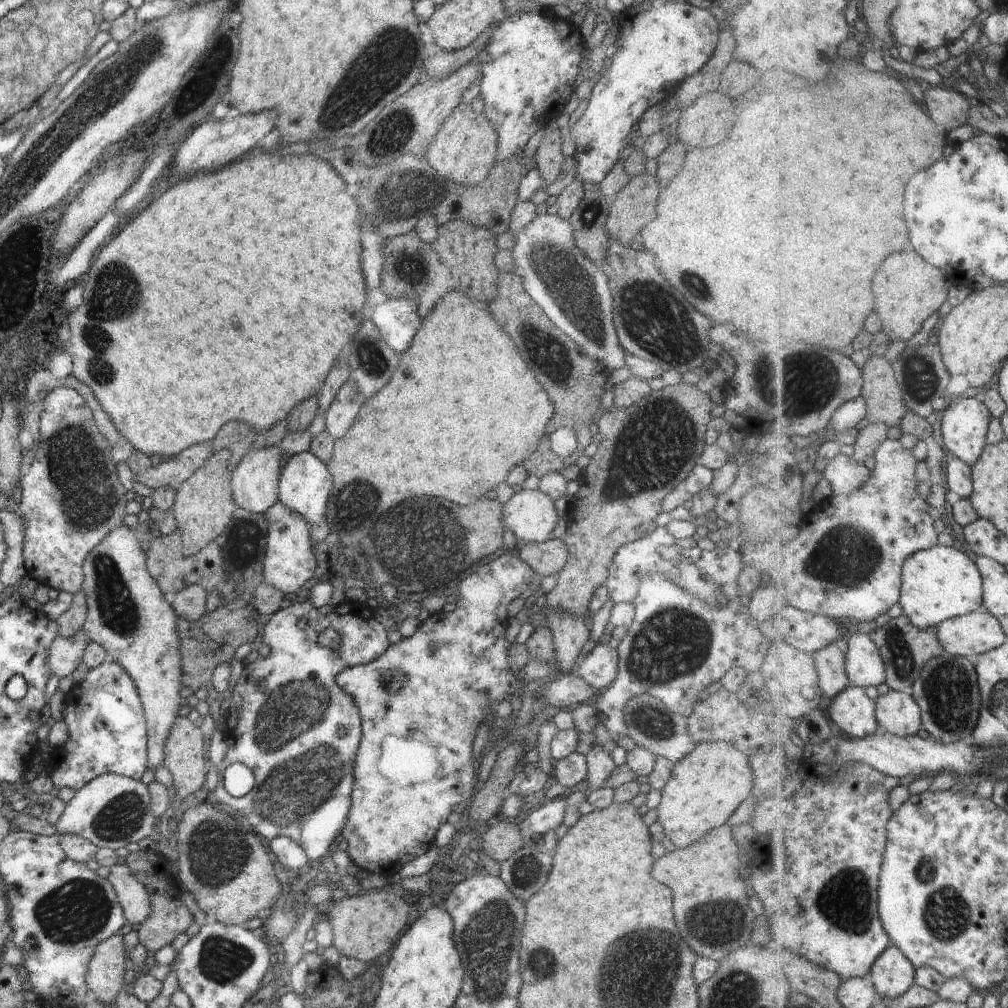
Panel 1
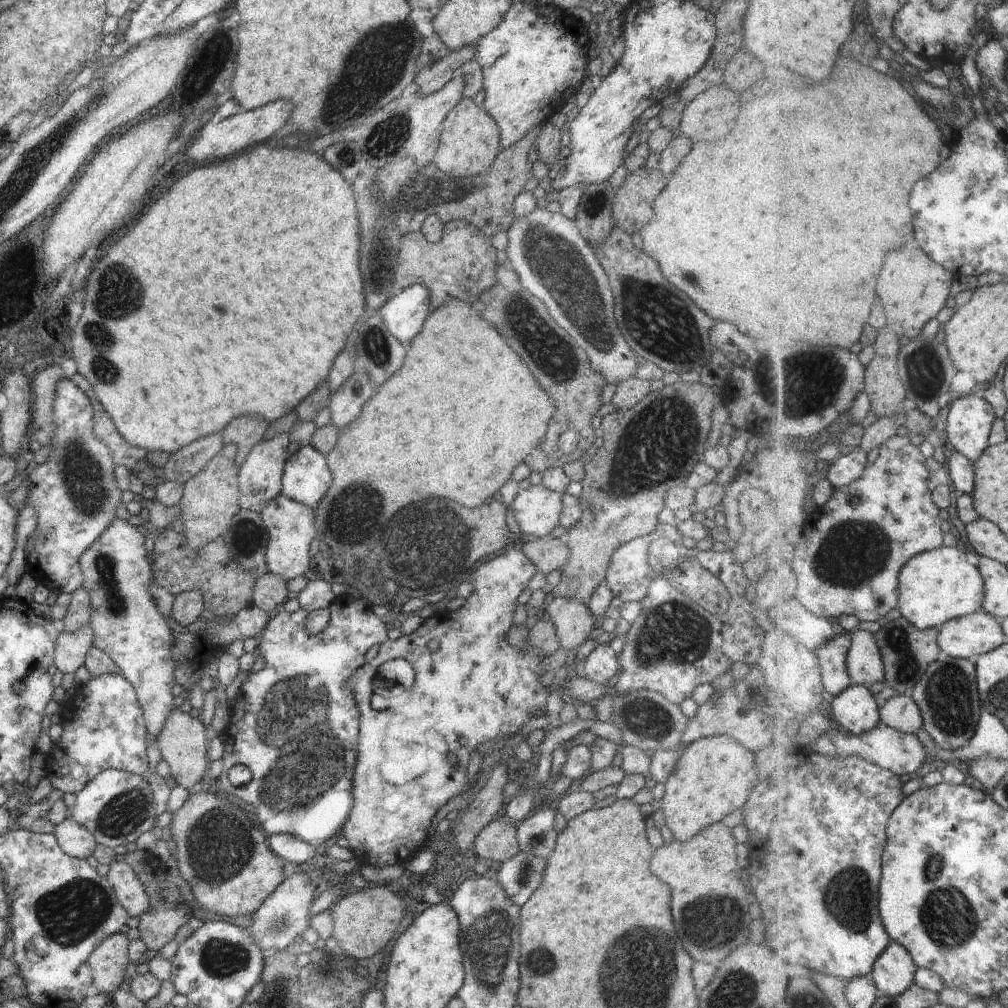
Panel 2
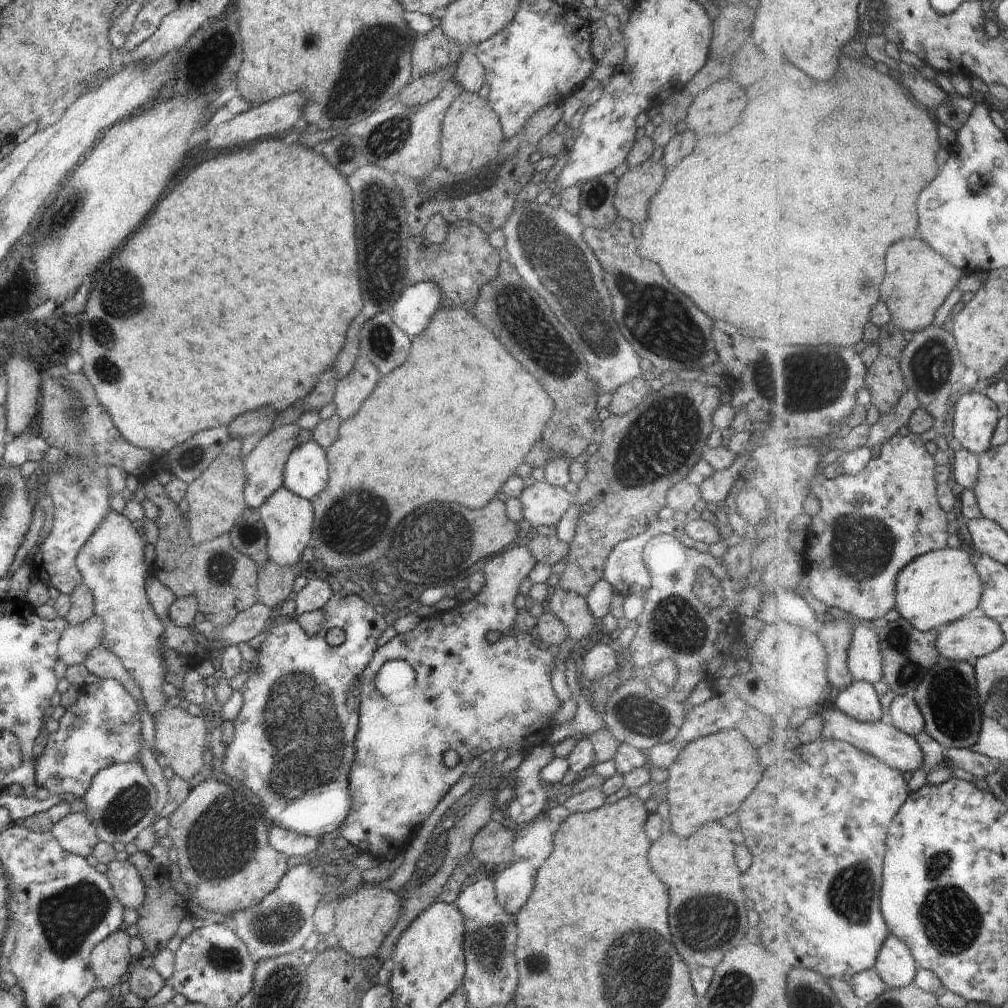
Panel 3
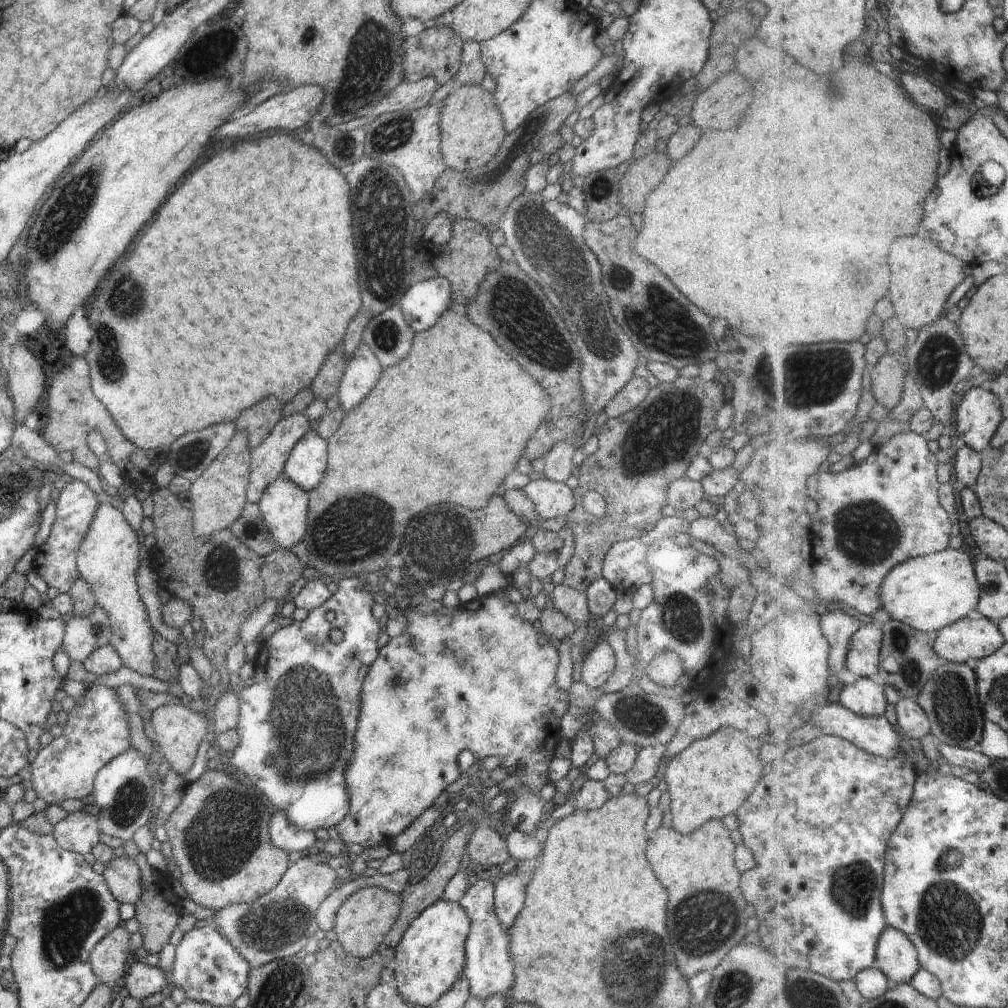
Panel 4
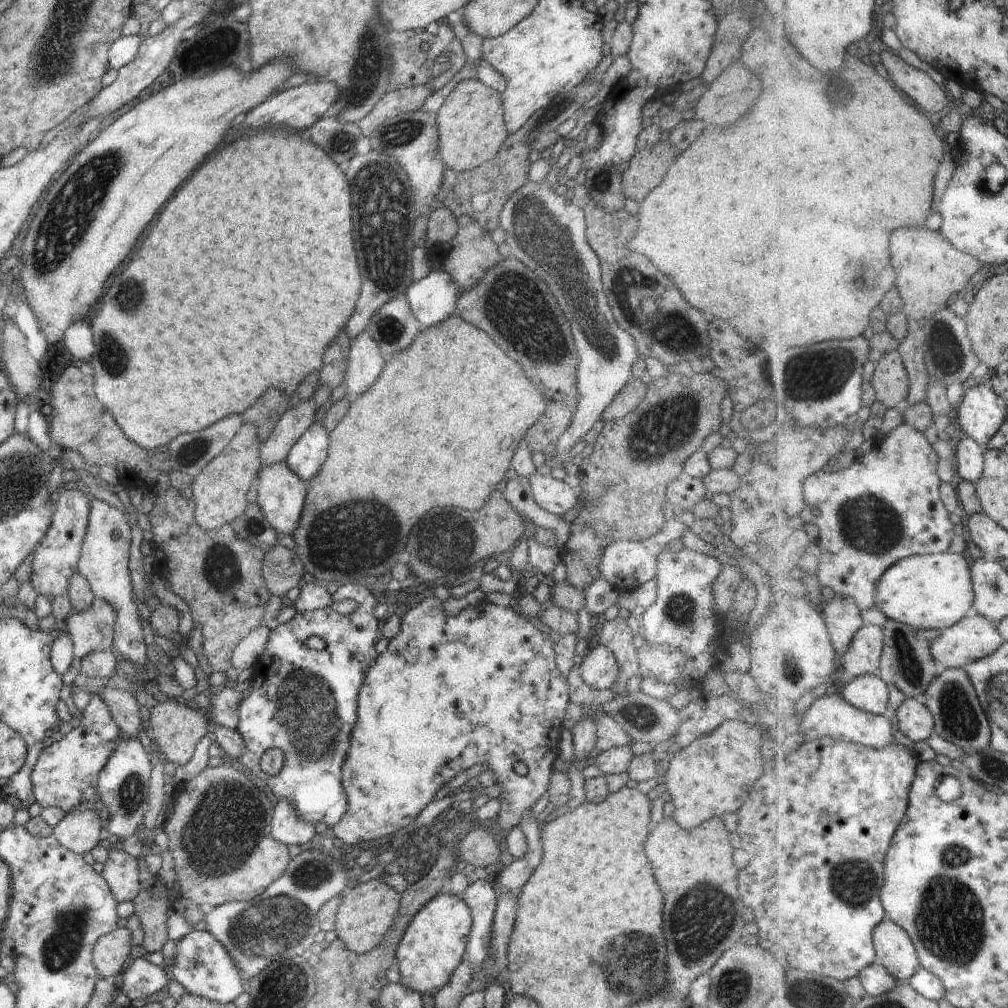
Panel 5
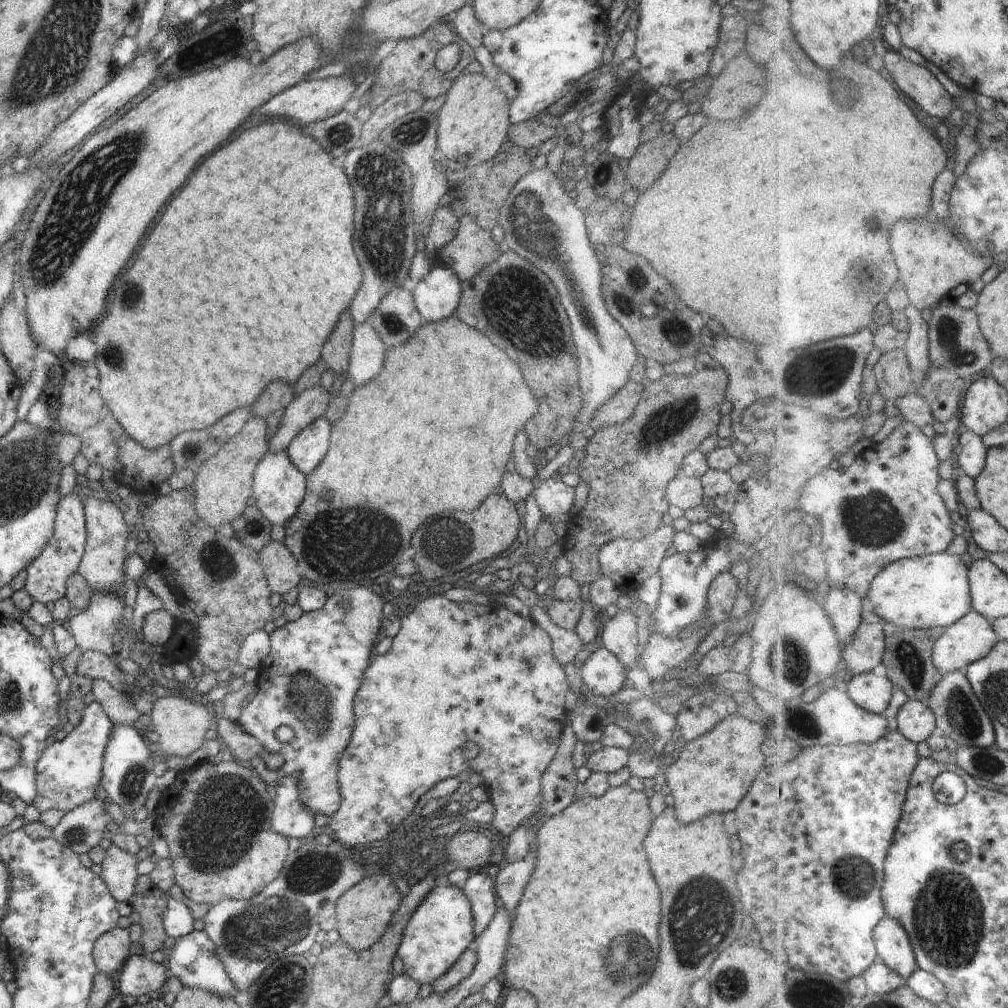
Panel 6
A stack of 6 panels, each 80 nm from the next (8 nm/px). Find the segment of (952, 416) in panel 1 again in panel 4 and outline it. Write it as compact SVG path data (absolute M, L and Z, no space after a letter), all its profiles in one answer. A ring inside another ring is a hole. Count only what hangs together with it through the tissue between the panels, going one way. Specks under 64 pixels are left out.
M979 381L963 398L955 427L960 439L981 453L992 445L1004 418L1002 400Z

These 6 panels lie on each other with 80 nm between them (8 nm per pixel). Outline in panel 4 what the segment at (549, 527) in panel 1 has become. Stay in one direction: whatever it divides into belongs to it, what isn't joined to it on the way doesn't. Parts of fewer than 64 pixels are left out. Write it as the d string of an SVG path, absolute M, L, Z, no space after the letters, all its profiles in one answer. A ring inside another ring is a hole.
M546 477L530 480L522 492L534 504L540 521L566 517L574 509L573 490L562 482L554 482Z

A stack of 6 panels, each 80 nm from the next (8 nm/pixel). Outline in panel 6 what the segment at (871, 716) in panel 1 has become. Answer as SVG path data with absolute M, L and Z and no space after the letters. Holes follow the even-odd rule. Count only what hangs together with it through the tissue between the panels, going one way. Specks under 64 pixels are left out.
M877 672L855 675L849 683L850 698L868 711L884 714L896 692L895 684L888 677Z

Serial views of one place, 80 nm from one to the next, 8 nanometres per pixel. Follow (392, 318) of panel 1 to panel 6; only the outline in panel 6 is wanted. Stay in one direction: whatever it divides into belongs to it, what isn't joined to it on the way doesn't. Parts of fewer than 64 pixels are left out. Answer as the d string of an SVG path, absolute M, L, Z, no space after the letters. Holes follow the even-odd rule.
M445 265L434 266L431 272L418 282L411 294L412 298L414 298L414 306L416 306L418 314L420 314L423 324L441 322L454 315L461 296L460 284L461 282L456 278L456 274Z

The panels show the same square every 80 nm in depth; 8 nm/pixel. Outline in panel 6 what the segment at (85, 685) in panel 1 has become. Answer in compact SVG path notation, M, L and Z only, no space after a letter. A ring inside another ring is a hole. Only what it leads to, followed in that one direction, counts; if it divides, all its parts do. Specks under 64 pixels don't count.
M93 701L83 710L81 721L61 741L54 741L44 749L36 762L36 798L33 804L38 812L56 809L67 813L76 806L94 798L102 780L106 745L113 722L100 704Z

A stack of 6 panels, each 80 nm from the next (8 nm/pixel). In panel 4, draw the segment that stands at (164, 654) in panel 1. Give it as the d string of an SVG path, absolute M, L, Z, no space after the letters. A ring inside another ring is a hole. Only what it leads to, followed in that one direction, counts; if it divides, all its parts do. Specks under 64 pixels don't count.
M105 504L98 506L94 520L84 536L84 541L77 551L76 566L81 578L90 586L96 605L100 606L112 630L109 645L116 650L123 666L140 675L154 676L155 654L152 643L155 638L148 610L142 603L138 592L138 558L142 547L142 539L130 527L120 509Z

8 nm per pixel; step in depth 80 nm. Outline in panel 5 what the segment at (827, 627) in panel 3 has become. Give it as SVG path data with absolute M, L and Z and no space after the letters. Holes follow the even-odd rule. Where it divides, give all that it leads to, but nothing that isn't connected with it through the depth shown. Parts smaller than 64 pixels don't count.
M838 594L830 602L821 605L841 661L856 633L865 626L862 609L857 600Z

